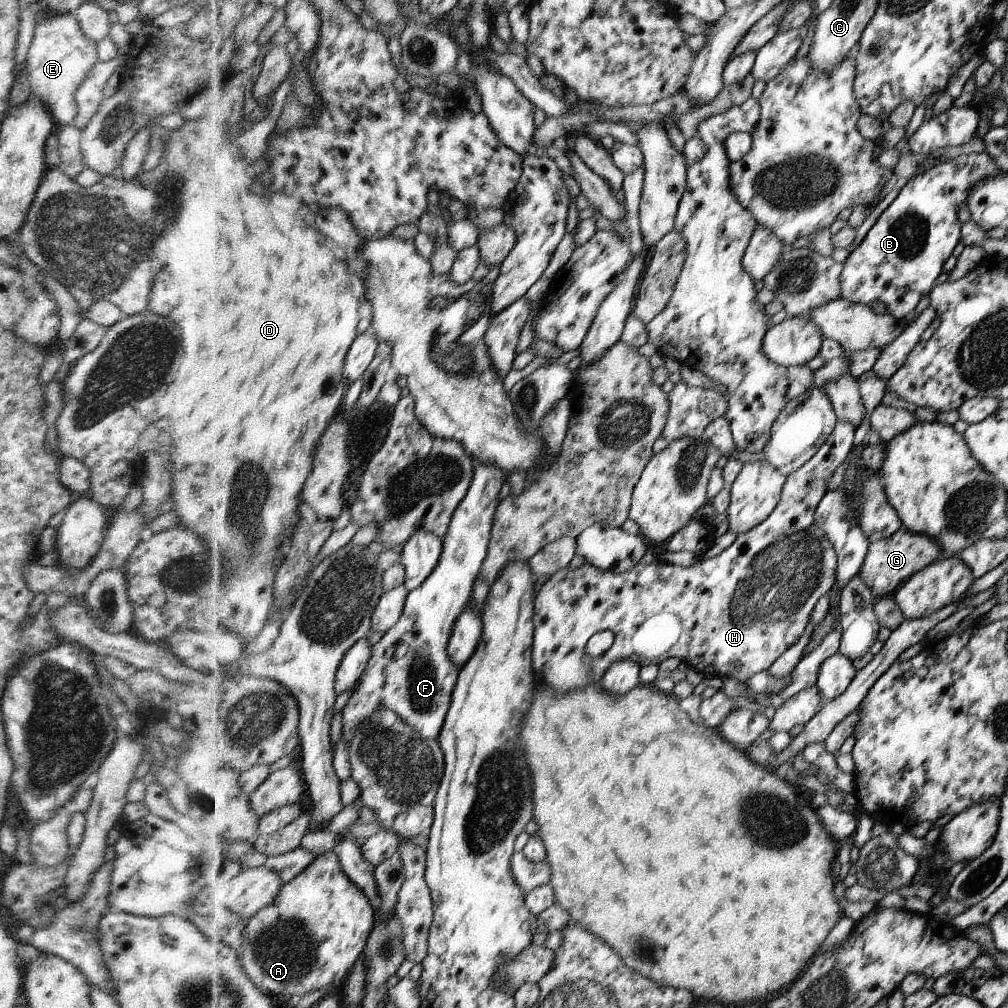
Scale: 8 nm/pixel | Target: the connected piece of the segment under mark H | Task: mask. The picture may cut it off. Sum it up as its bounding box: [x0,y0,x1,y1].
[533,420,855,700]

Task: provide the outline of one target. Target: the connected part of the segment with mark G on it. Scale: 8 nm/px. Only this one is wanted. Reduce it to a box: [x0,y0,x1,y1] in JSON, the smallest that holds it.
[860,527,942,598]

